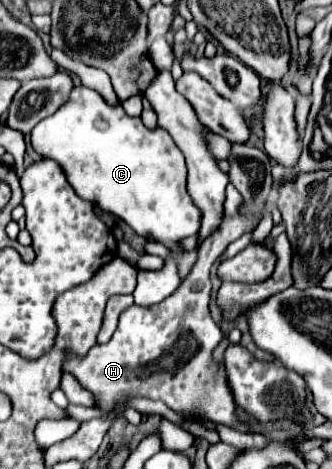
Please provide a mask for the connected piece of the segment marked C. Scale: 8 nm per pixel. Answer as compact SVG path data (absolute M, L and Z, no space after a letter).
M83 85L75 87L73 95L69 95L69 103L65 103L61 111L33 127L31 143L35 151L41 153L41 157L55 159L63 167L69 185L81 199L117 215L135 233L163 243L173 255L183 255L185 249L181 247L181 241L199 233L203 215L187 193L185 159L179 147L173 143L171 135L159 125L153 129L145 127L139 117L129 117L123 107L109 107L97 91Z

